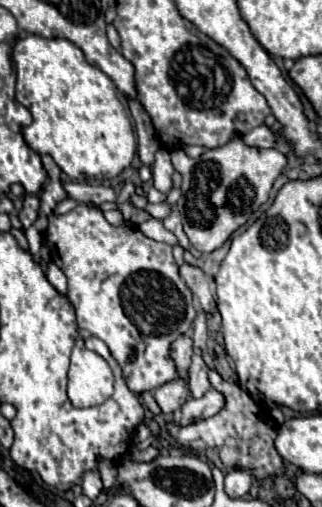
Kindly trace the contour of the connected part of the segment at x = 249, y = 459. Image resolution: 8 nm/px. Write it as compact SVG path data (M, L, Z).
M216 370L208 372L212 388L224 388L226 406L212 418L182 426L180 422L168 422L166 430L174 438L174 442L180 448L192 448L192 450L204 450L218 446L220 452L224 450L224 466L226 468L250 468L258 478L266 478L272 474L282 474L282 458L278 456L274 448L274 438L278 432L278 424L272 416L262 412L256 402L250 398L248 392L244 392L238 384L226 382Z

